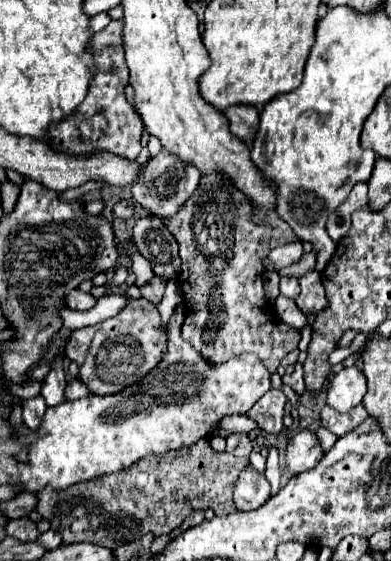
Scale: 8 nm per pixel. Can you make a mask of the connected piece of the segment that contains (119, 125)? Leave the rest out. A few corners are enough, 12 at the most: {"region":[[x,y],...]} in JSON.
{"region":[[122,20],[92,38],[98,64],[78,112],[50,126],[66,154],[140,154],[124,88]]}

